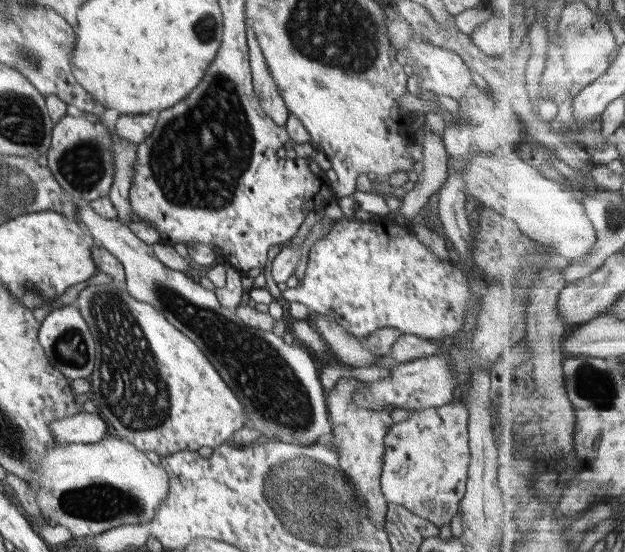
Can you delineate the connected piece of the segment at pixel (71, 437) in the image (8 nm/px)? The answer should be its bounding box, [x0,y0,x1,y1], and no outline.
[51,410,109,444]

